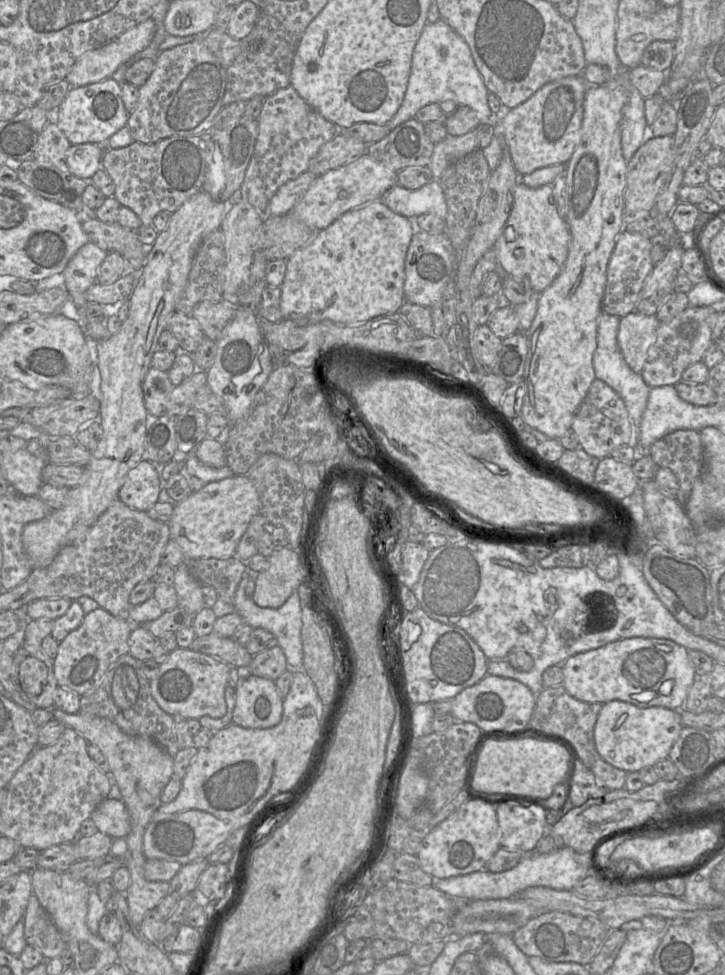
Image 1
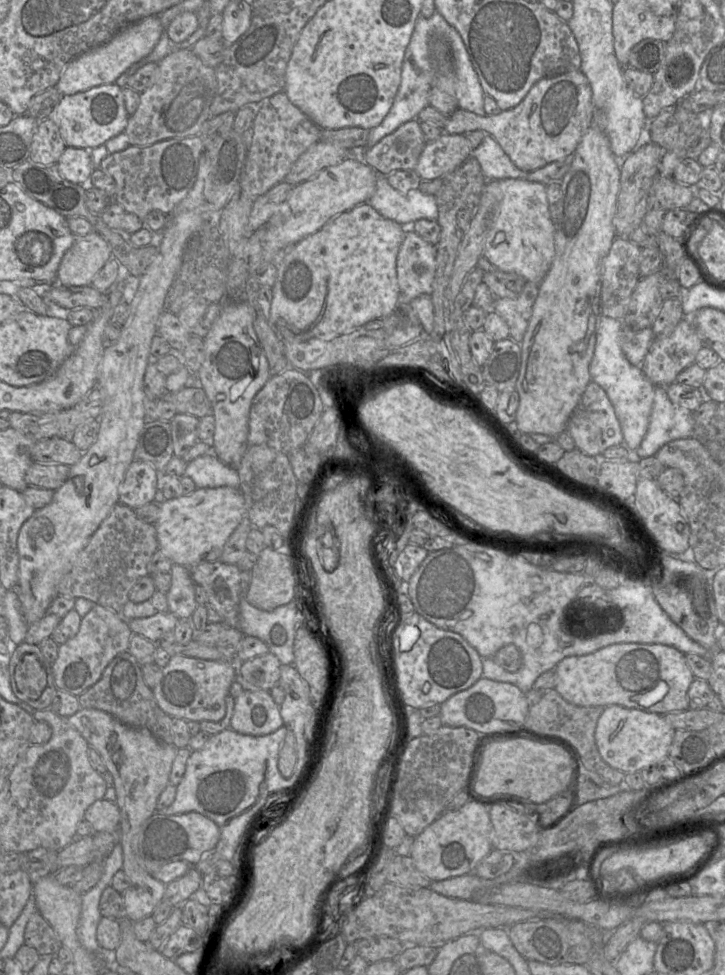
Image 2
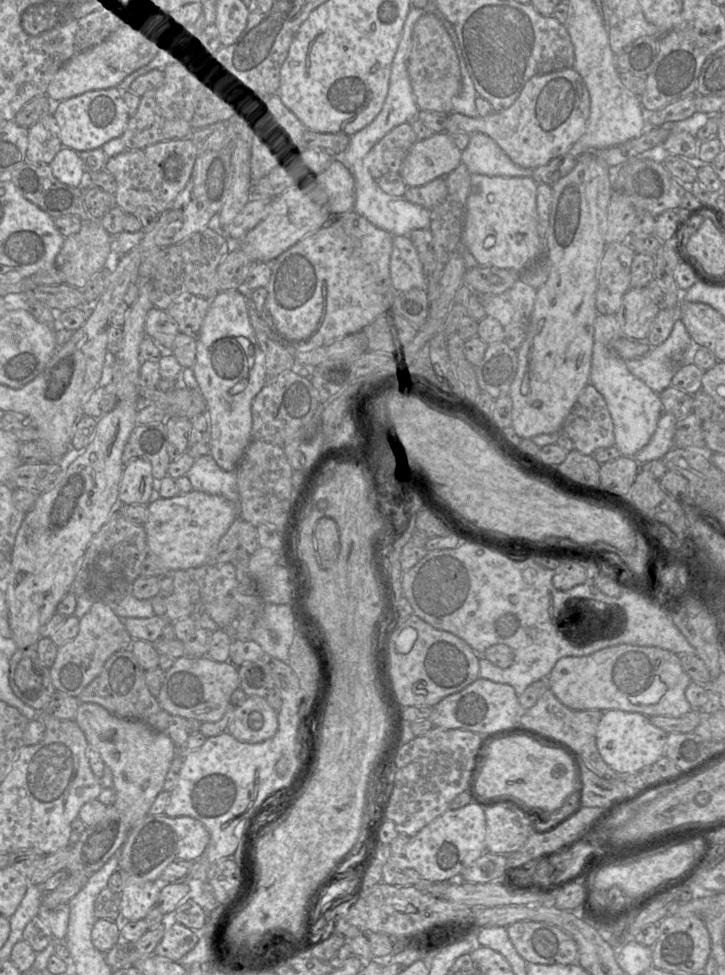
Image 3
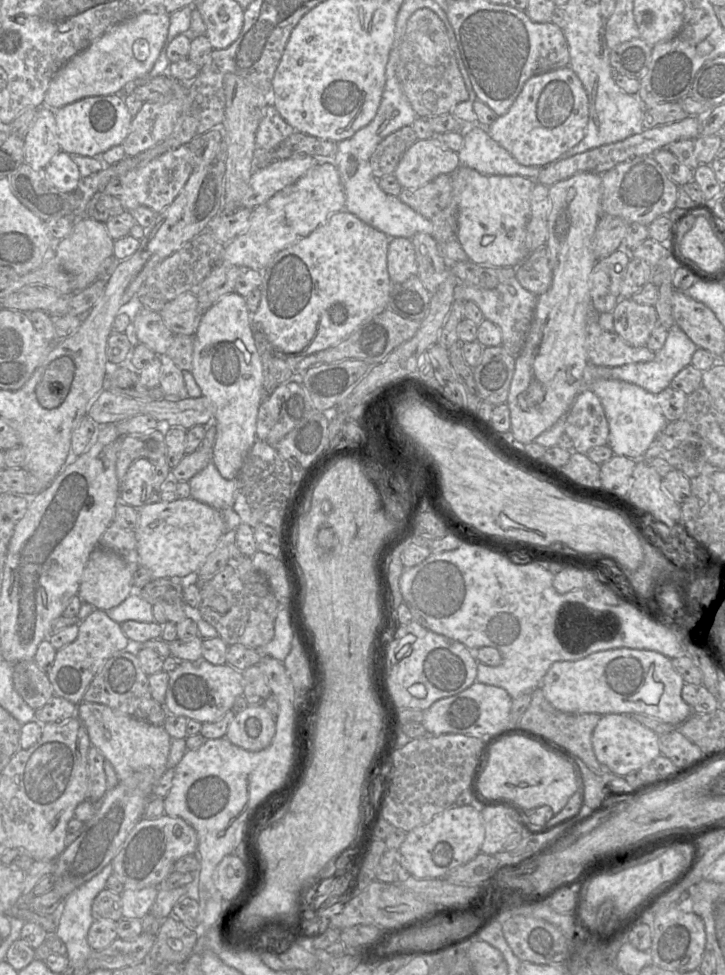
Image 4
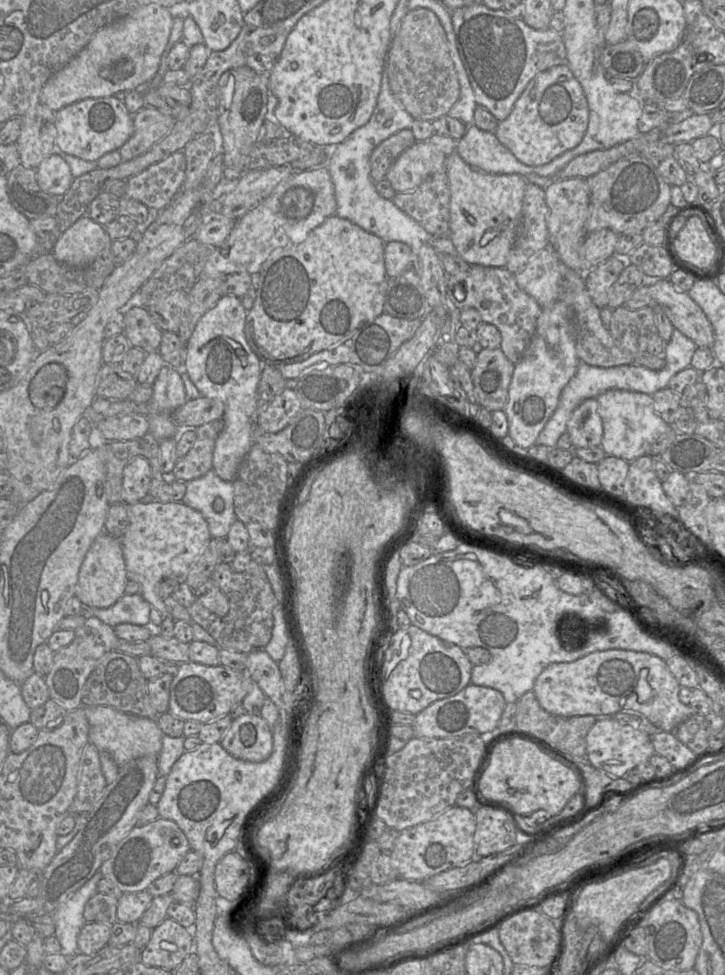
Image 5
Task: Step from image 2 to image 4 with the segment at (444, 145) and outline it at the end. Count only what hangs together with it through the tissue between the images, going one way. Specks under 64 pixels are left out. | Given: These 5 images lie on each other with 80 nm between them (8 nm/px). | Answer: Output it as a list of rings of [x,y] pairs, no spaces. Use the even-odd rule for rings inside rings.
[[[433,136],[417,140],[402,155],[393,175],[403,189],[417,189],[441,174],[453,174],[461,165],[457,152]]]

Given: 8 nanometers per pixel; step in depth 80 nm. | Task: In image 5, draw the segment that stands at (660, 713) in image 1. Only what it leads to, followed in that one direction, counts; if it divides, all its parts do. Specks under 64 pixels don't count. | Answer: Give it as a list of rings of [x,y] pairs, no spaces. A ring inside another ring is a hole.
[[[597,717],[598,720],[586,736],[586,749],[589,763],[614,778],[624,775],[655,754],[651,737],[613,717]]]

